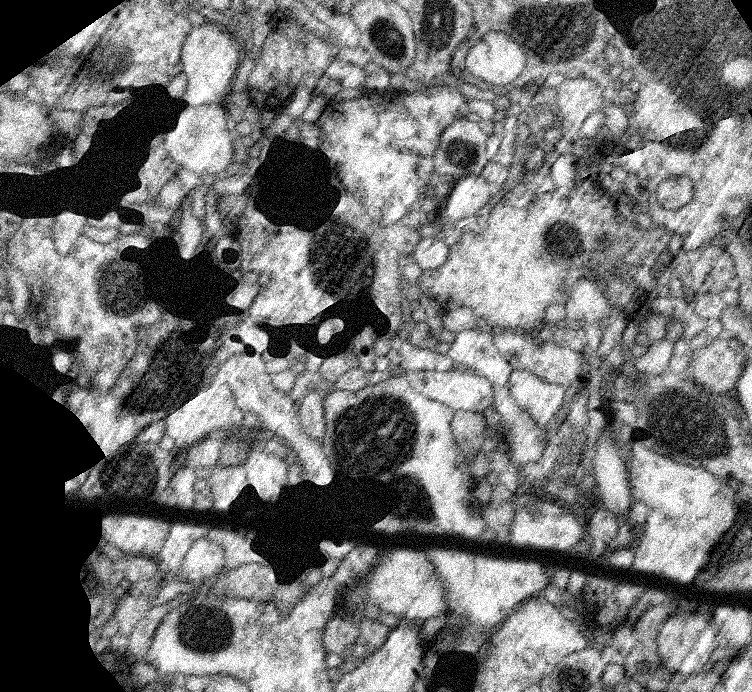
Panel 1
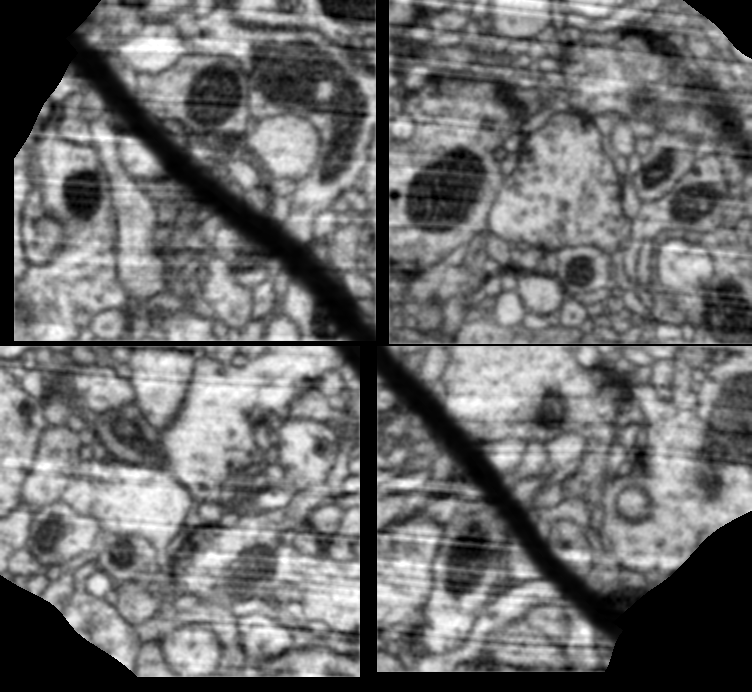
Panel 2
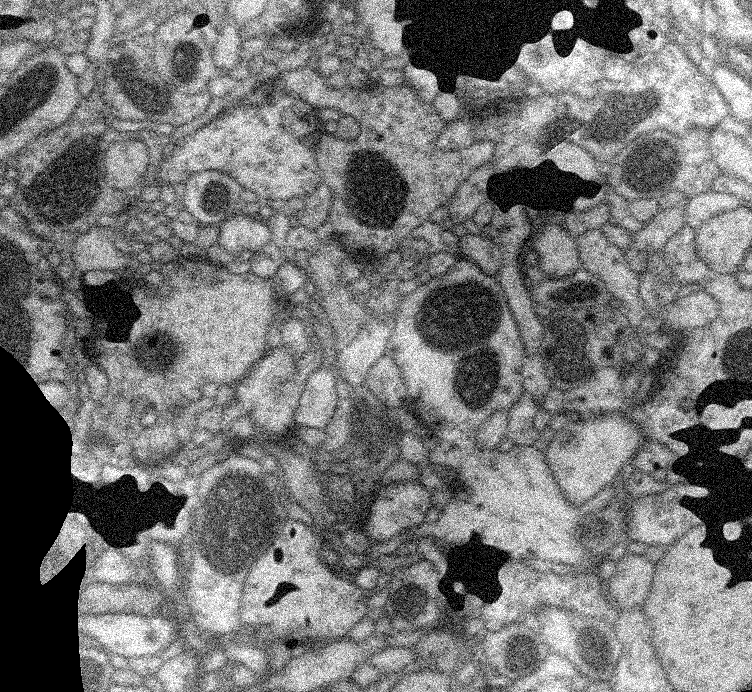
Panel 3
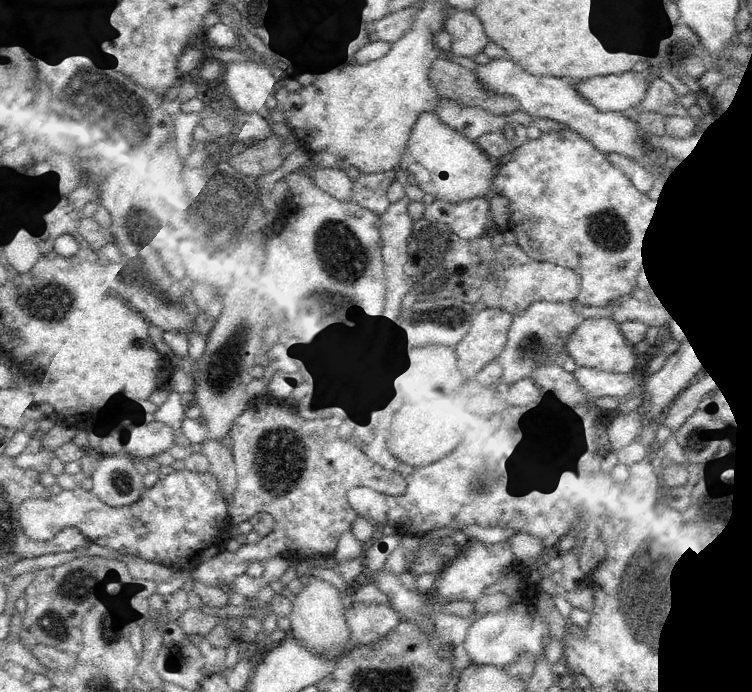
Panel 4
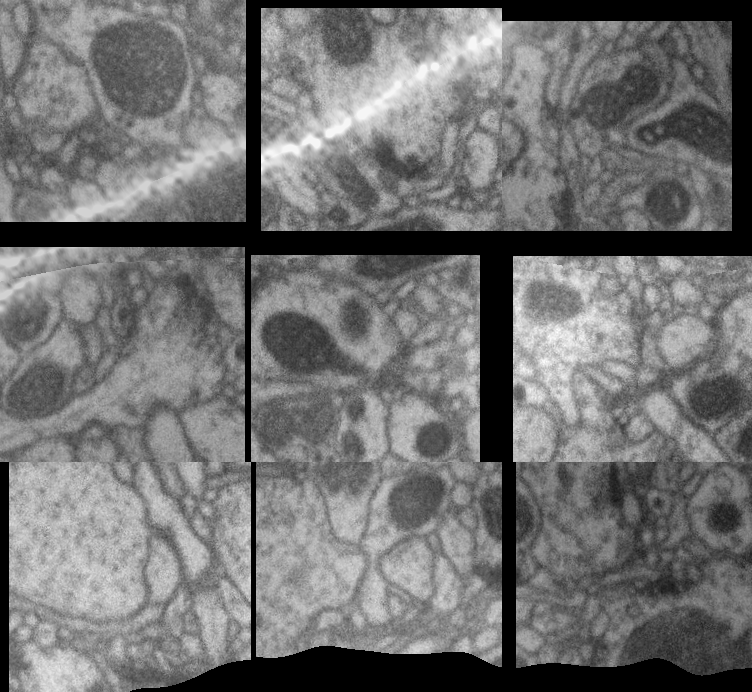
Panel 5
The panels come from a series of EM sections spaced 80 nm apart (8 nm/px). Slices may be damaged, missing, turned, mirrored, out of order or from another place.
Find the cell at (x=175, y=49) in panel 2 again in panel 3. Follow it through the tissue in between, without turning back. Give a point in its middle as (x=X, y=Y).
(x=730, y=153)

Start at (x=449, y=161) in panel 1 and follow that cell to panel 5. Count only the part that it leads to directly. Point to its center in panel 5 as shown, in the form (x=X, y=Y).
(x=502, y=140)

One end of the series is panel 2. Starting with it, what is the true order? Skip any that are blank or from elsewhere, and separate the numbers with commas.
2, 1, 3, 4, 5

